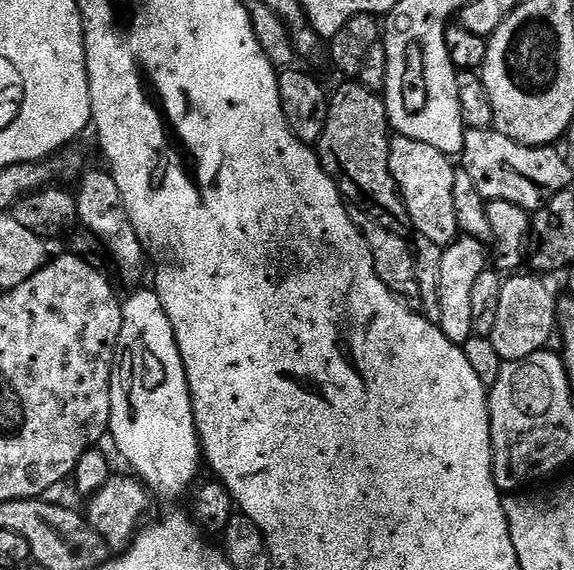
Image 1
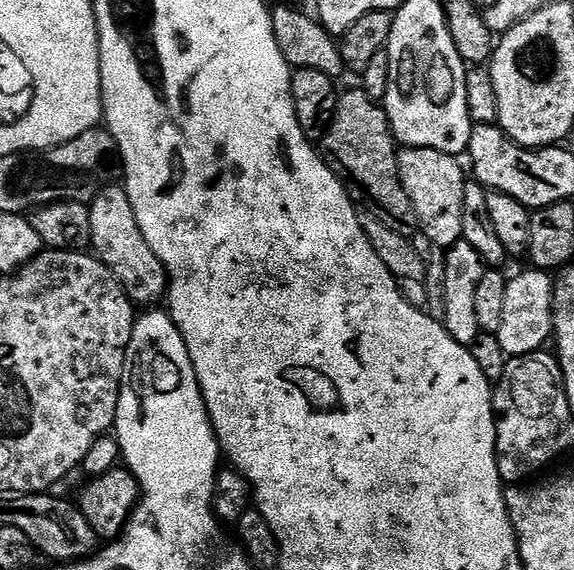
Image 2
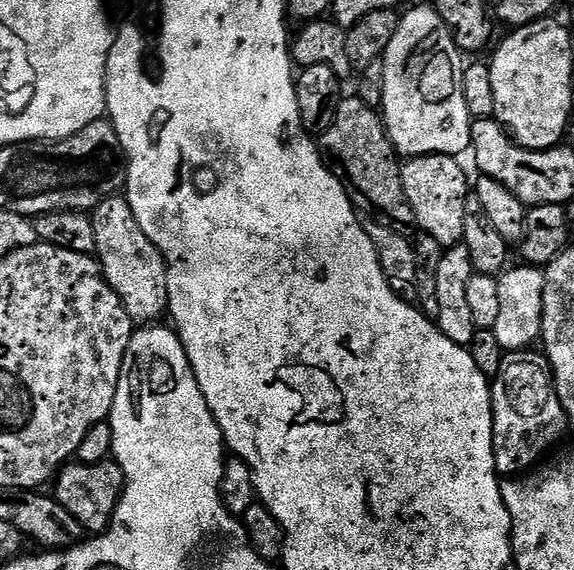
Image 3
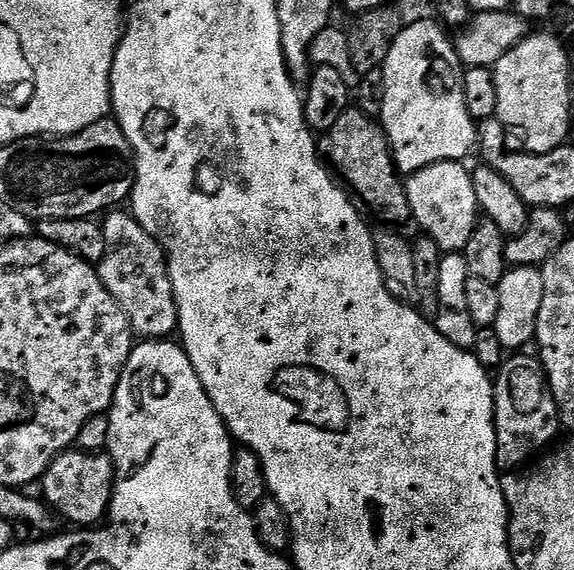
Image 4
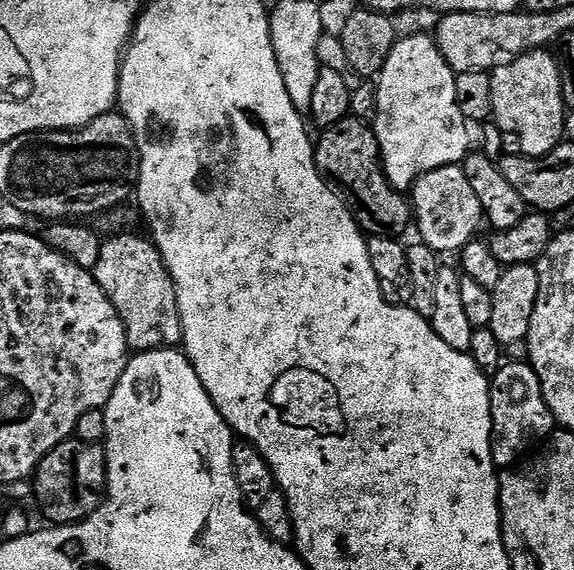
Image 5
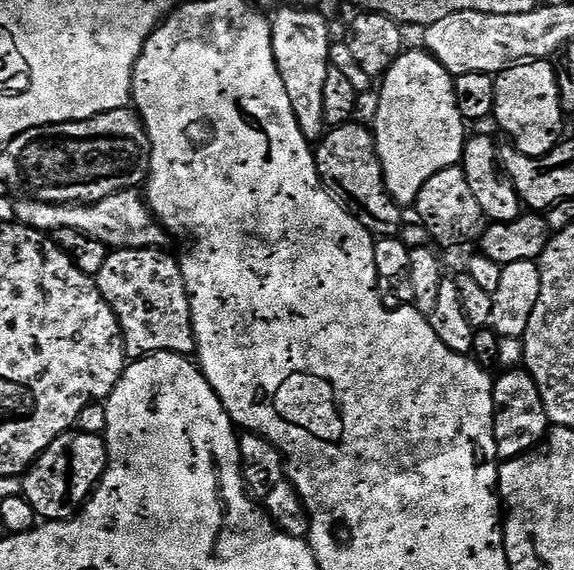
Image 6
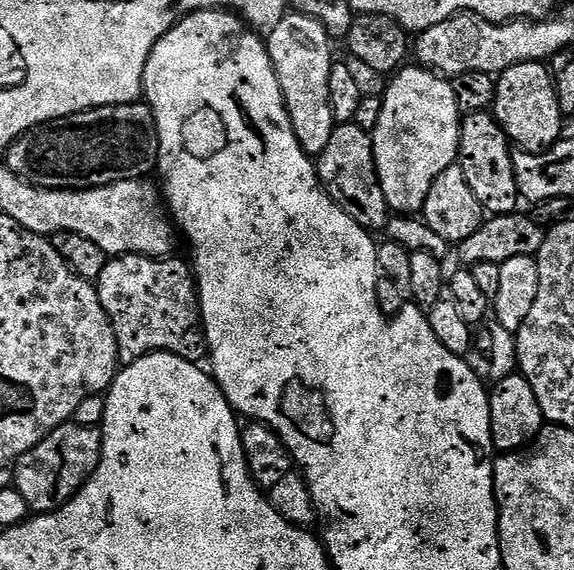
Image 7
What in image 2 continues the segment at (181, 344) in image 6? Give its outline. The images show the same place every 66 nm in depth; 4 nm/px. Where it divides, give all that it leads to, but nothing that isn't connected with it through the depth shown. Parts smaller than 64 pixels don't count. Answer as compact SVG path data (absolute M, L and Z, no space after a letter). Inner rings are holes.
M109 186L103 188L96 197L92 199L90 205L90 234L92 235L92 248L107 268L118 278L118 282L124 288L124 292L132 300L133 305L148 304L144 306L156 306L156 304L165 299L168 290L168 274L164 271L164 264L150 250L150 242L142 234L138 226L138 218L134 218L134 206L130 206L128 191L123 186Z

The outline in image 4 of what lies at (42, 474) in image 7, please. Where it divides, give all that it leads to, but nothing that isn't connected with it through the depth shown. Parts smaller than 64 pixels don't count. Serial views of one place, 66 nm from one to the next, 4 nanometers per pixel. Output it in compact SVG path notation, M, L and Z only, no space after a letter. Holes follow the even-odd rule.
M69 450L60 453L54 458L54 462L42 477L44 489L43 501L56 513L57 517L69 520L72 526L96 526L107 517L108 507L112 501L112 487L116 484L116 466L112 463L112 457L107 454L85 452L81 450Z

